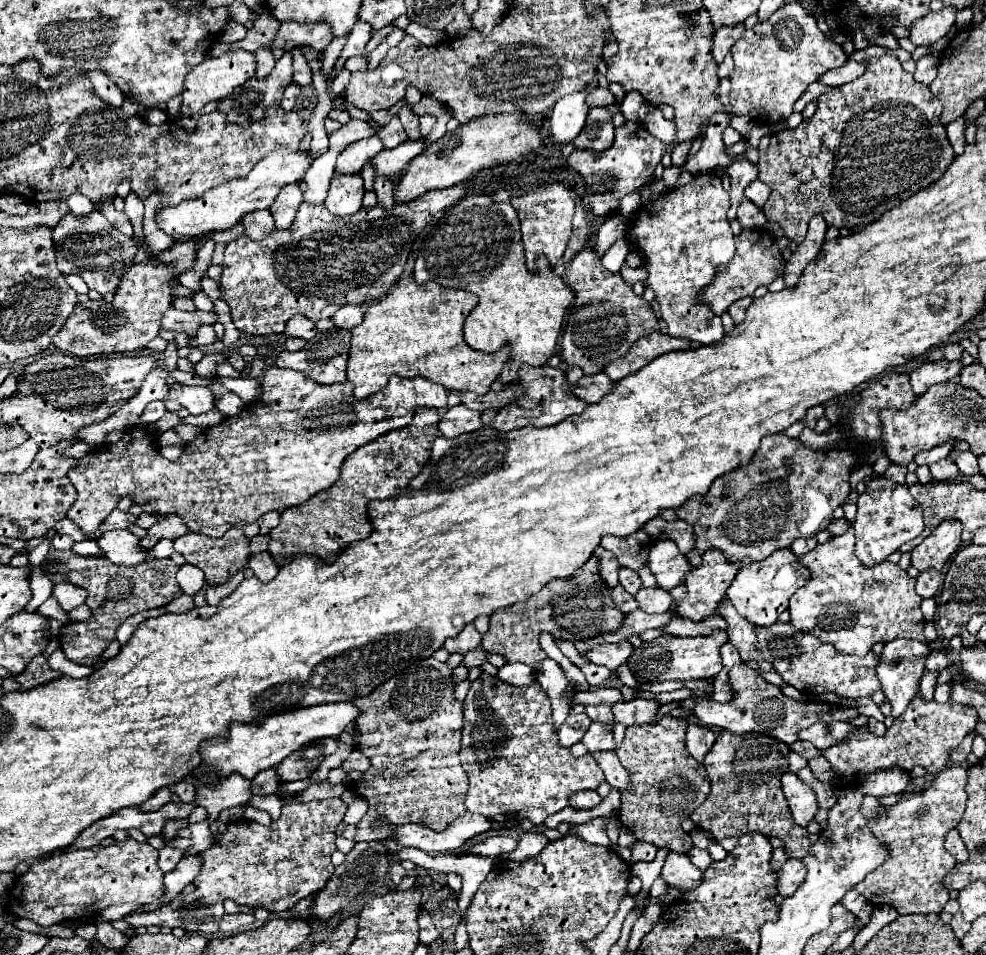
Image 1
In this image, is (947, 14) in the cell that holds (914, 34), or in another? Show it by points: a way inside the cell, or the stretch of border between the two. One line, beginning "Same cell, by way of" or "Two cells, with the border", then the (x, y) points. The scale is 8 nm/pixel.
Same cell, by way of (943, 23)

